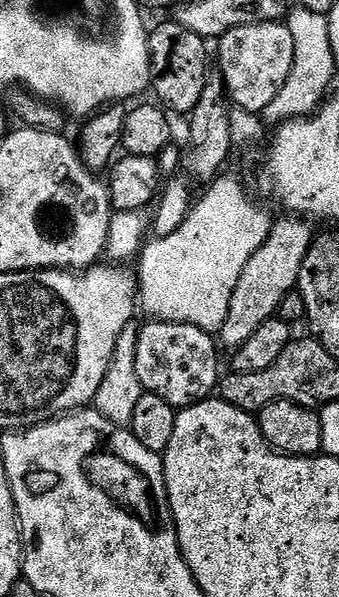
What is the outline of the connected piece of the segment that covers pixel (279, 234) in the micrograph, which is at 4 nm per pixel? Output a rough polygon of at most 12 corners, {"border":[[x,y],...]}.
{"border":[[277,220],[238,279],[218,341],[234,351],[297,288],[314,232]]}

